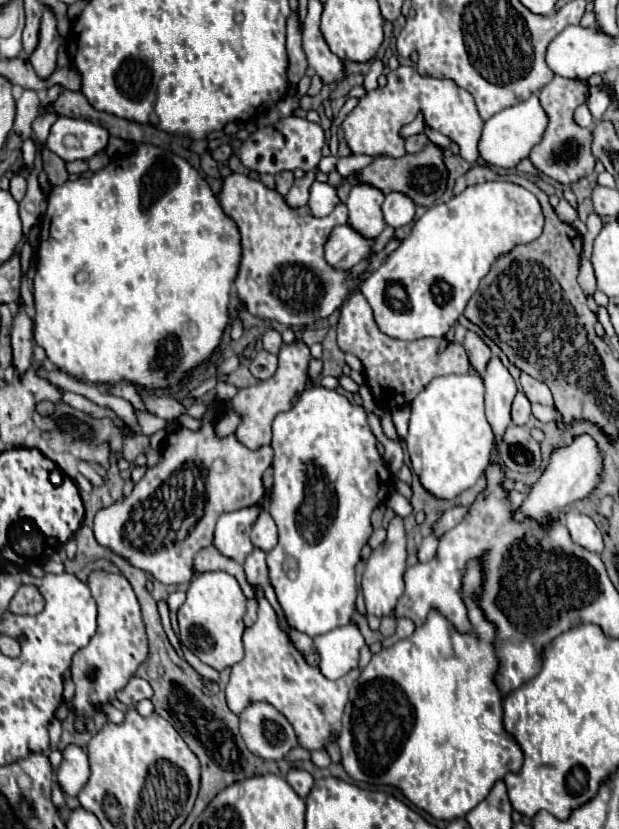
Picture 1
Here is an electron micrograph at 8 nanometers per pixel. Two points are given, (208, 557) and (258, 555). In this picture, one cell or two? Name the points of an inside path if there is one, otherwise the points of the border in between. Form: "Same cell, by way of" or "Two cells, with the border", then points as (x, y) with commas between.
Two cells, with the border (243, 564), (246, 579), (248, 580), (248, 583), (250, 585), (253, 585), (253, 588), (255, 588)

